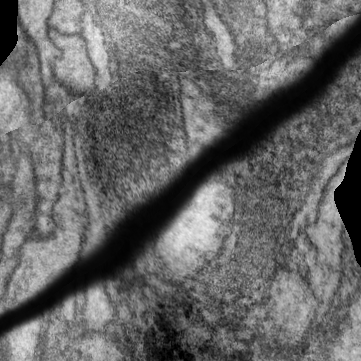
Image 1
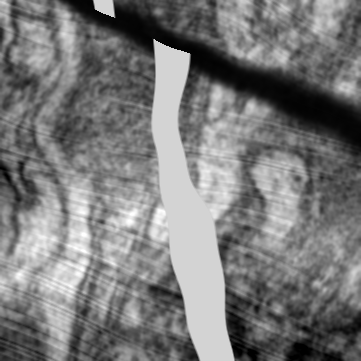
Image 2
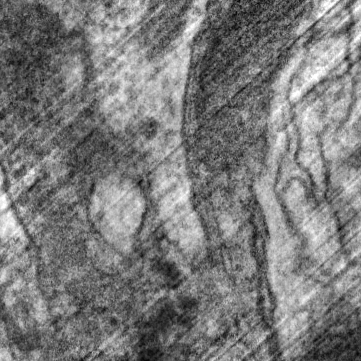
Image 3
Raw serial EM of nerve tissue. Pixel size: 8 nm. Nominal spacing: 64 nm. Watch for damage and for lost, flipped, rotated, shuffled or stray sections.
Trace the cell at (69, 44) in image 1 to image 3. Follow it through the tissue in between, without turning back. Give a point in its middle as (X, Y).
(329, 59)

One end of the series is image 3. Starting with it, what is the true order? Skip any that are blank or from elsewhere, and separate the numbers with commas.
3, 2, 1

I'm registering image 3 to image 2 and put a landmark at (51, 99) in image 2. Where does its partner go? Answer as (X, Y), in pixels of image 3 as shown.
(285, 109)

